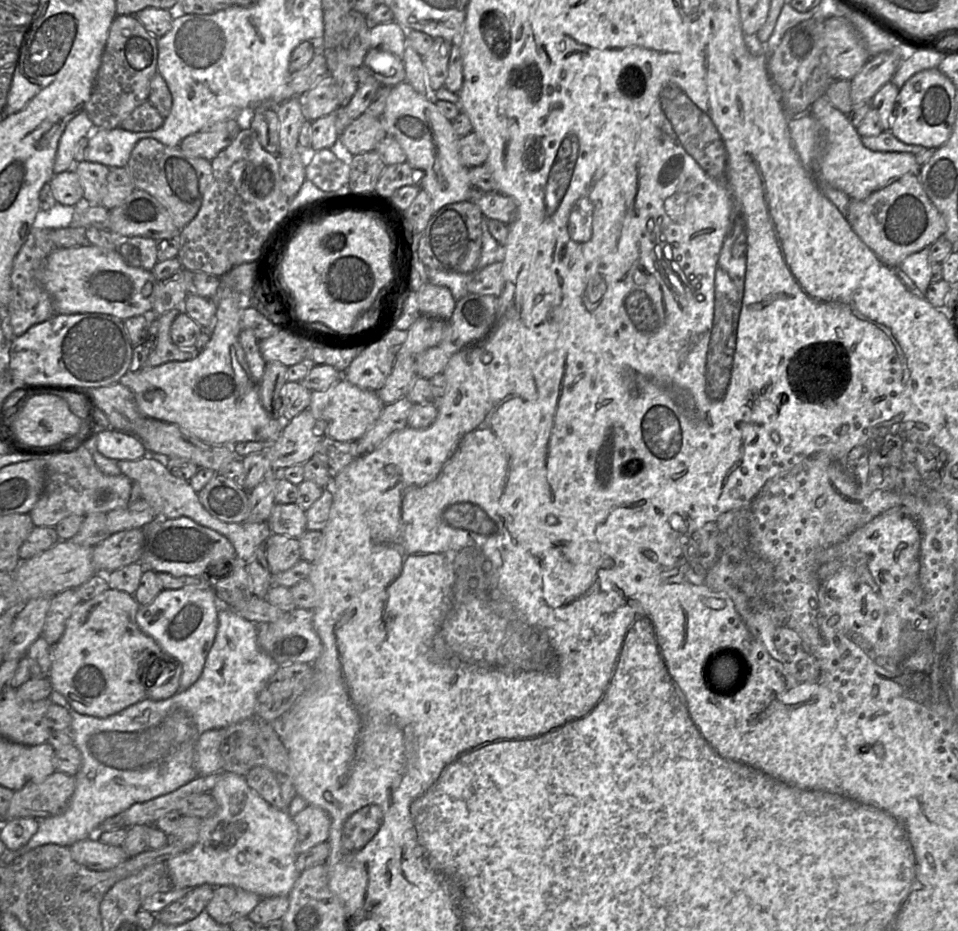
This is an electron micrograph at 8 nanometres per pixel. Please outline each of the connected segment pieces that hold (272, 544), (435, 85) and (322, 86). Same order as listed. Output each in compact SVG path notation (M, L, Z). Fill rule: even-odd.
M272 533L265 543L266 559L270 572L284 572L301 560L300 543L297 538Z
M441 37L435 38L434 44L422 57L428 85L432 92L444 86L448 76L448 64L452 43Z
M327 74L305 95L299 96L305 111L305 119L314 121L335 112L343 105L343 94L336 80Z

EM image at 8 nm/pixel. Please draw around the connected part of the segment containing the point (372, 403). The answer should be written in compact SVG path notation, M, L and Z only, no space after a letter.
M341 377L325 391L311 391L308 409L315 418L326 422L326 436L340 442L348 442L359 440L367 432L379 418L384 405L377 391L359 388Z

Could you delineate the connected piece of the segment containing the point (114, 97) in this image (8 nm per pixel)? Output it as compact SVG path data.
M116 15L109 29L101 65L84 111L100 129L118 128L132 111L148 101L150 82L157 71L157 38L132 15Z

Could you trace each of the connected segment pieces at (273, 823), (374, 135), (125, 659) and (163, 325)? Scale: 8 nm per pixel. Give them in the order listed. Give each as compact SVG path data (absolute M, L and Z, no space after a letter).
M223 771L210 794L216 799L218 810L213 816L203 819L197 843L165 863L173 888L193 888L202 884L236 886L261 898L288 897L300 875L295 852L298 830L293 818L286 810L272 807L247 784L245 777L233 772Z
M364 112L339 136L339 142L352 155L375 150L376 145L387 136L380 118Z
M108 588L91 600L78 604L67 620L62 637L52 647L49 679L53 690L62 694L78 713L106 718L121 712L146 698L147 687L142 680L146 667L158 663L147 674L147 683L151 686L166 673L165 660L171 662L172 657L166 655L158 643L138 626L136 614L139 606L133 595Z
M181 307L172 309L158 317L158 332L154 348L146 360L144 367L152 368L172 361L188 361L196 358L196 348L179 348L170 335L172 322L180 313Z

